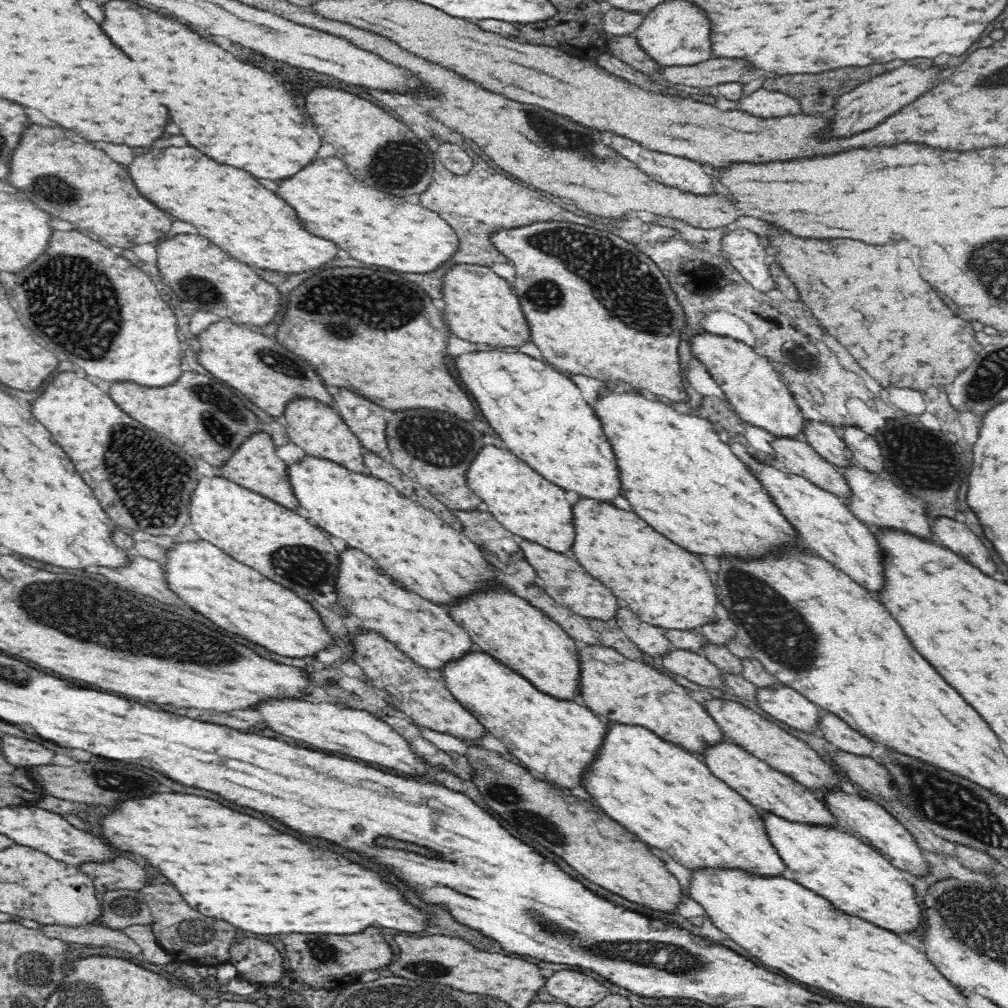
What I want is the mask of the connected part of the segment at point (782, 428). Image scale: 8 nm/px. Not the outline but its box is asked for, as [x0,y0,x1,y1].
[692,334,808,438]

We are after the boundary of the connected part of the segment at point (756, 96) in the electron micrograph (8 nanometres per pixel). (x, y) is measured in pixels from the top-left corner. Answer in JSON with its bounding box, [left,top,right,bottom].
[738,88,800,116]

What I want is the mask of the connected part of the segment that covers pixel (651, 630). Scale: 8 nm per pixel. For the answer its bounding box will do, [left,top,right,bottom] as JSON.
[613,604,673,660]

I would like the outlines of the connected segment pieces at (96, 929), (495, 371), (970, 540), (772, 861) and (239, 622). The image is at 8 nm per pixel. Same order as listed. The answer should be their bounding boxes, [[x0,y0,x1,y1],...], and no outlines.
[[39,923,142,956],[456,347,622,505],[932,518,998,576],[584,723,788,878],[164,540,337,658]]

